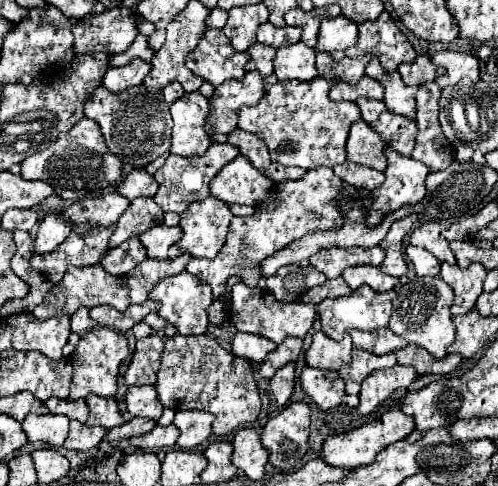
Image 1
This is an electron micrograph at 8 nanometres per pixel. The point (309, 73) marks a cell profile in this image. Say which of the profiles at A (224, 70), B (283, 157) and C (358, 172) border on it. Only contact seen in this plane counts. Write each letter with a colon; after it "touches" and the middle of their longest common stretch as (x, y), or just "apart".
A: apart
B: touches (299, 80)
C: apart

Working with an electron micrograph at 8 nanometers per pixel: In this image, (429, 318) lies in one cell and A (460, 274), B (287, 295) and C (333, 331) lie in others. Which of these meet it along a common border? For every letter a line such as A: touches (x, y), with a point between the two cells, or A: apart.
A: touches (452, 290)
B: apart
C: touches (391, 307)

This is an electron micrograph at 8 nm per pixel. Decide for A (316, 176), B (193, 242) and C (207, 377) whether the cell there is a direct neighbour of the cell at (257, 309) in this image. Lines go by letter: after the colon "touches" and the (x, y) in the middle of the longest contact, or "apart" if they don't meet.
A: touches (248, 285)
B: apart
C: apart

